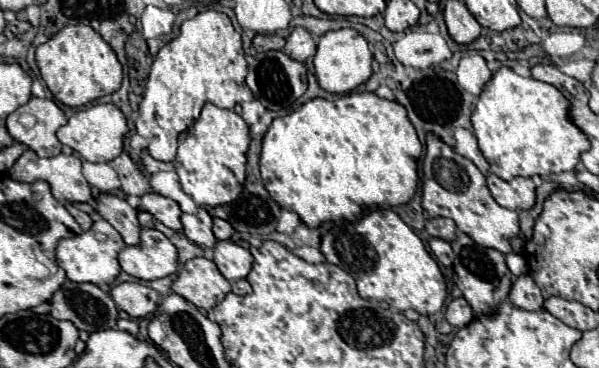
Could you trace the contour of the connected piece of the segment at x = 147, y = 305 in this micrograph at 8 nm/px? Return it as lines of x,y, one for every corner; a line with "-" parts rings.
124,282
112,288
114,302
132,318
144,318
154,314
160,302
160,294
140,282

